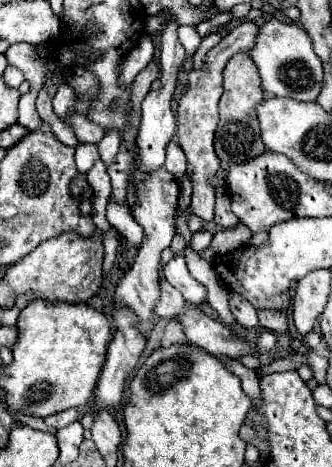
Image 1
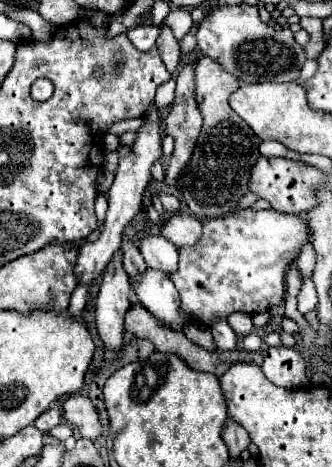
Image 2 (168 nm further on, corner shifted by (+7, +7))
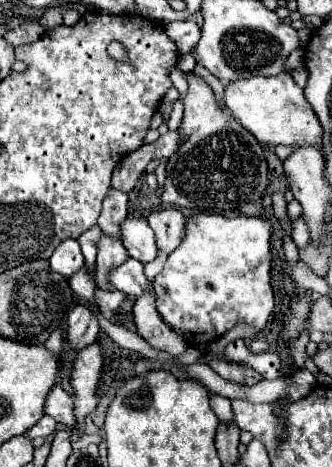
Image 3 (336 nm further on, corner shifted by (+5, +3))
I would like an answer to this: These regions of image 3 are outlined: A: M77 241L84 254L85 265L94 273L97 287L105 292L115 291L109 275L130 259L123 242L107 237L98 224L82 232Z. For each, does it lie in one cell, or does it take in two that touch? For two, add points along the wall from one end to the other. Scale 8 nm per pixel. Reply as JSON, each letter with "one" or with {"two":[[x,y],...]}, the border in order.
{"A":{"two":[[102,233],[97,244],[94,272]]}}

